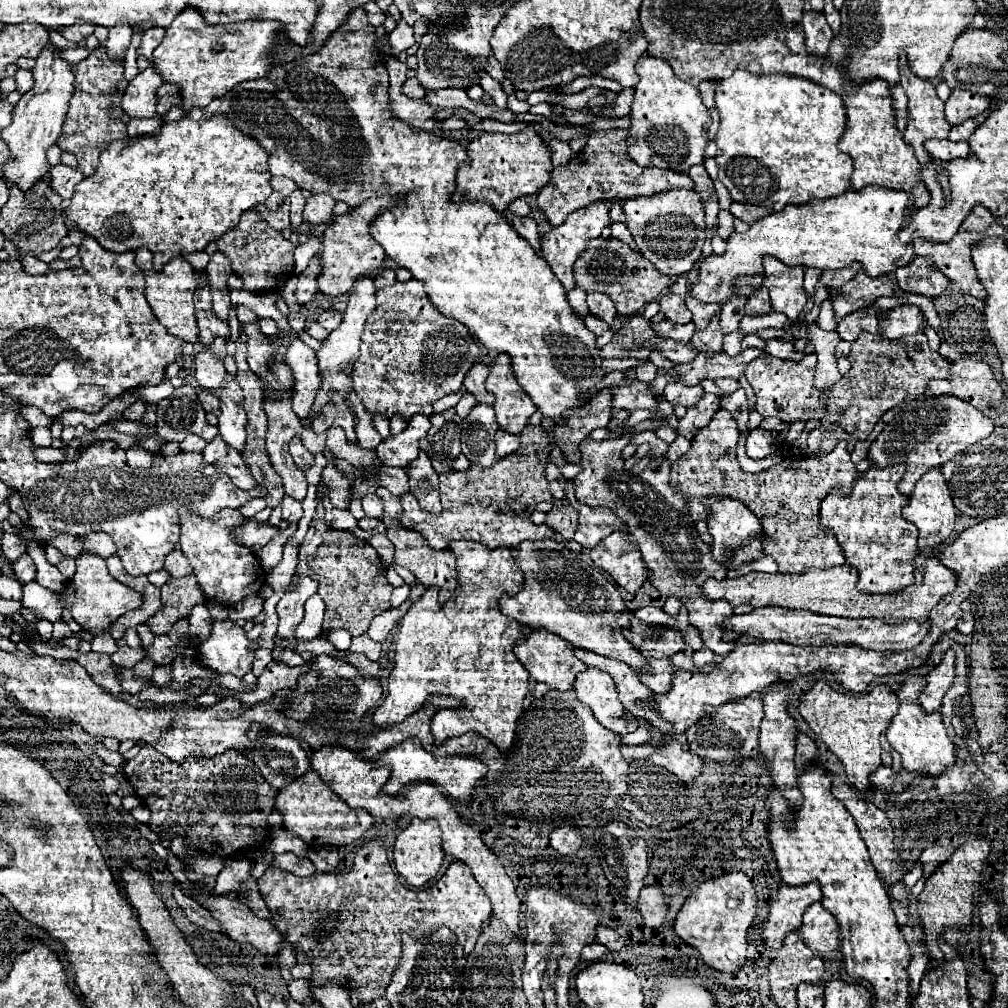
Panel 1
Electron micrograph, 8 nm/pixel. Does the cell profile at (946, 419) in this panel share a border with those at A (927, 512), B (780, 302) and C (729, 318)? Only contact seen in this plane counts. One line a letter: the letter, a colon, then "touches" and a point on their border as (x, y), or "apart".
A: touches (920, 478)
B: apart
C: apart

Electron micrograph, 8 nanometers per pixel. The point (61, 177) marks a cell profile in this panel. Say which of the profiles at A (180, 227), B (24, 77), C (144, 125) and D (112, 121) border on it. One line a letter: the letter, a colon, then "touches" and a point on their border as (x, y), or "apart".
A: touches (74, 188)
B: apart
C: apart
D: touches (81, 172)

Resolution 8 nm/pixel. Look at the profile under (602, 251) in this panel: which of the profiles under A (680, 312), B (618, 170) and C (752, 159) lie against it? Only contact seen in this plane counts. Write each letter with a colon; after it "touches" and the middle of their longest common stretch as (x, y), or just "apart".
A: touches (666, 290)
B: apart
C: apart

